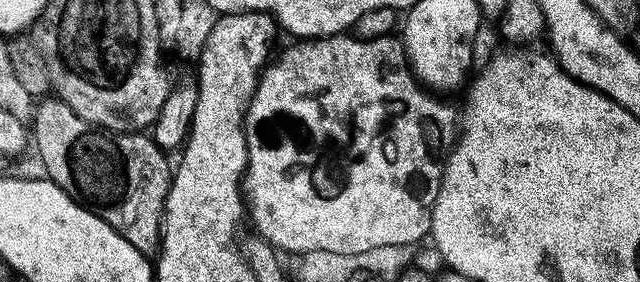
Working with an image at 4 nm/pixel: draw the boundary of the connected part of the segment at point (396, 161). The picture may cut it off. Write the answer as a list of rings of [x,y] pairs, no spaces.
[[[354,34],[324,36],[317,40],[303,39],[283,54],[282,60],[275,59],[263,71],[258,88],[250,99],[243,128],[246,132],[246,175],[242,178],[244,204],[248,216],[254,219],[254,228],[259,237],[267,240],[279,253],[301,254],[314,250],[330,250],[337,254],[354,255],[376,246],[395,244],[417,245],[431,235],[430,223],[434,213],[434,203],[442,188],[442,148],[454,140],[454,123],[458,116],[449,104],[449,99],[439,99],[433,91],[427,90],[416,79],[414,69],[408,59],[405,43],[393,35],[379,40],[362,40]]]

